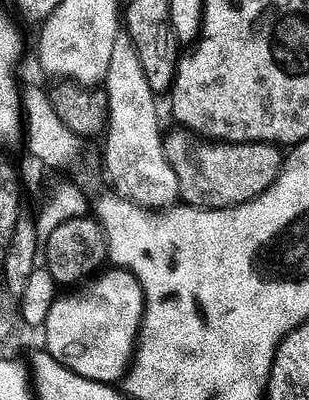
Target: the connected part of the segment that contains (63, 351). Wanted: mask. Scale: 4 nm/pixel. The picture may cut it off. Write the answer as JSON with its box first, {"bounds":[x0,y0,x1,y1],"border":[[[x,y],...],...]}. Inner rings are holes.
{"bounds":[42,268,144,384],"border":[[[108,268],[83,283],[79,288],[57,297],[54,308],[50,308],[50,316],[46,320],[42,337],[45,338],[48,353],[54,356],[70,372],[78,376],[86,376],[86,380],[116,384],[127,375],[136,352],[136,344],[140,336],[140,325],[144,319],[144,293],[138,280],[129,270]]]}

